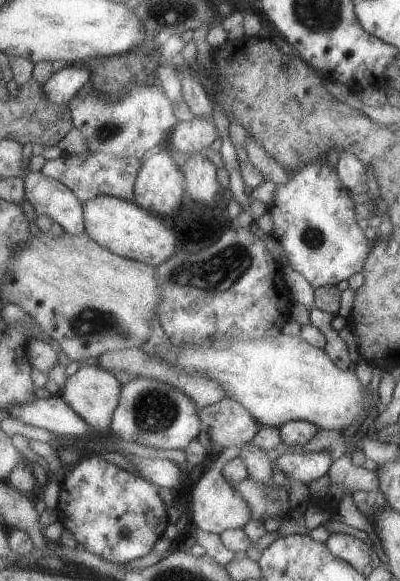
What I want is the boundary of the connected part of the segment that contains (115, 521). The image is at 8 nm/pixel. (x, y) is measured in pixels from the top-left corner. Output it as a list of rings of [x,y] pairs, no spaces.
[[[88,456],[66,475],[61,484],[62,492],[56,509],[59,520],[66,529],[72,530],[81,545],[114,564],[134,562],[136,558],[152,552],[154,544],[160,540],[168,526],[166,504],[158,494],[158,485],[142,480],[142,476],[120,468],[98,456]]]

